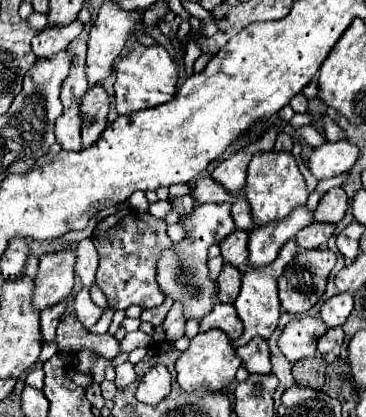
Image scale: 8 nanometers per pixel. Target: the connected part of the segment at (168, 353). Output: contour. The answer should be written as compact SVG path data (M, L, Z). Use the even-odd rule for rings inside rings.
M157 342L151 344L147 350L147 356L135 364L135 370L139 374L139 378L145 376L145 372L157 364L165 364L171 372L171 376L175 374L175 360L181 356L181 352L171 344L171 342Z

